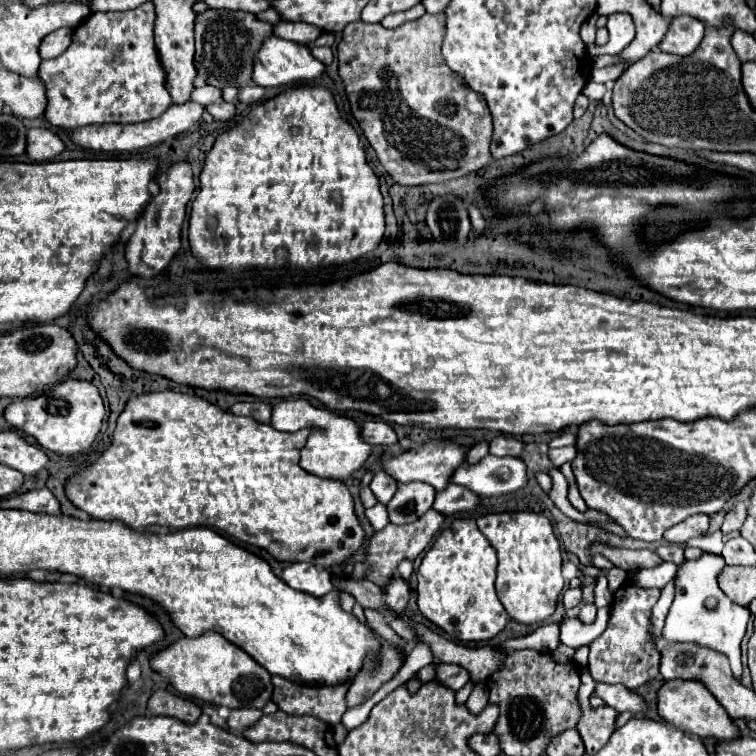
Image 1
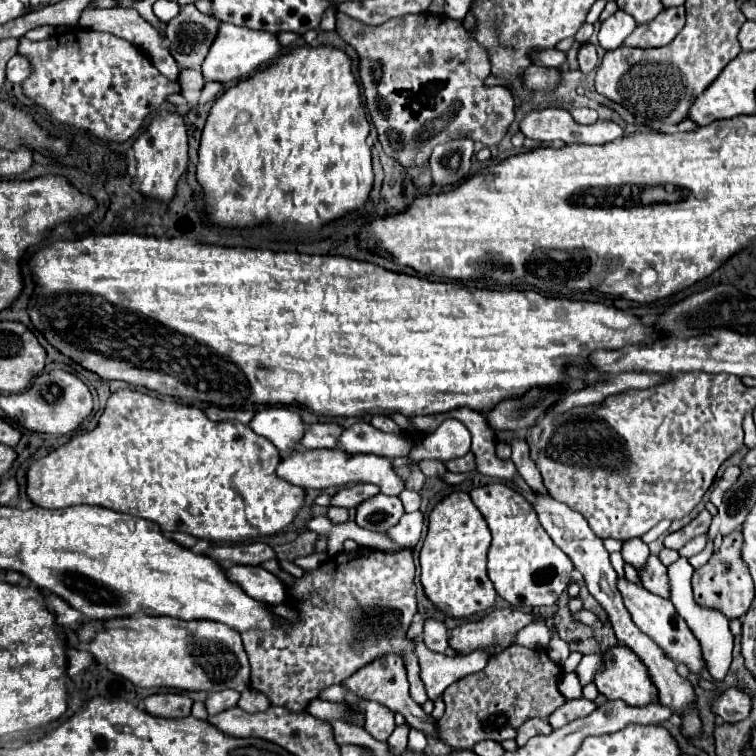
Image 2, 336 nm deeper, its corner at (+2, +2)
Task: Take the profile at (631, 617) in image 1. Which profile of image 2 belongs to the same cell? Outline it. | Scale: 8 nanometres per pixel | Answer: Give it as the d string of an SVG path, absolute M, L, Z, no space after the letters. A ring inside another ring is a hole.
M596 652L596 654L586 654L582 658L582 662L576 668L576 674L580 678L580 684L590 684L594 680L594 676L598 672L602 672L602 664L604 664L604 652Z

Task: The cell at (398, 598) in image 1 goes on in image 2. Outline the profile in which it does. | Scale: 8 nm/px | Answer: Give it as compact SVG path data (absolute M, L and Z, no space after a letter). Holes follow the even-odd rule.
M384 654L384 656L376 658L374 662L360 668L354 676L344 680L344 686L362 700L376 700L376 702L388 706L392 712L400 712L412 728L424 732L430 738L438 738L438 720L432 718L430 714L426 714L422 710L422 706L418 706L408 694L406 668L404 668L404 662L402 662L402 658L398 654Z

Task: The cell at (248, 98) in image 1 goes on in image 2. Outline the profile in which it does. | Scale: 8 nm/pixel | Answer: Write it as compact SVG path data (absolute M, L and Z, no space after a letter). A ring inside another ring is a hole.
M206 82L202 94L200 94L200 104L212 104L222 92L222 84L220 82Z

